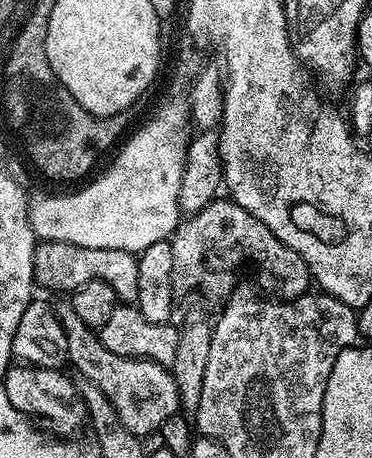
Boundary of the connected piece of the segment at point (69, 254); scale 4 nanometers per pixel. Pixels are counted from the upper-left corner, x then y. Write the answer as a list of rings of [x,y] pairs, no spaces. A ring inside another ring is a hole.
[[[58,240],[38,243],[35,261],[35,280],[45,288],[72,294],[92,280],[102,280],[115,290],[118,301],[136,301],[139,294],[139,266],[137,256],[127,250],[110,248],[84,248],[74,244],[64,244]]]

